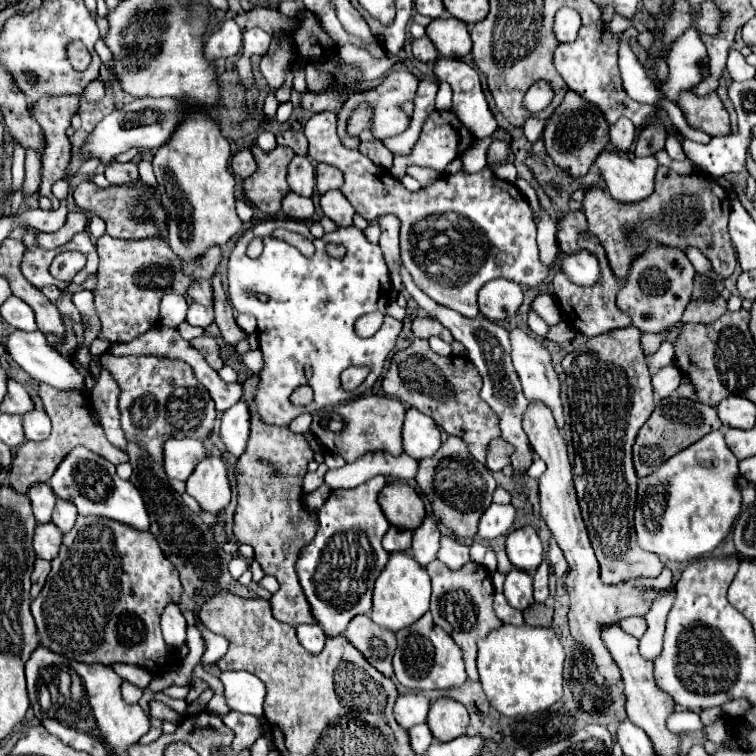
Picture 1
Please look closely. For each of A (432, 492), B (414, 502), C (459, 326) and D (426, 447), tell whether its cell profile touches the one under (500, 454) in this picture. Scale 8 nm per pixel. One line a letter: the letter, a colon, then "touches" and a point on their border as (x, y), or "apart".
A: touches (487, 468)
B: apart
C: touches (511, 447)
D: apart

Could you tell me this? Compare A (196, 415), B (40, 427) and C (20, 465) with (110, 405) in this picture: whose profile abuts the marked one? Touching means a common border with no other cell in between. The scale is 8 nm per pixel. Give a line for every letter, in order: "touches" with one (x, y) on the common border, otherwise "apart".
A: touches (117, 402)
B: apart
C: touches (107, 438)

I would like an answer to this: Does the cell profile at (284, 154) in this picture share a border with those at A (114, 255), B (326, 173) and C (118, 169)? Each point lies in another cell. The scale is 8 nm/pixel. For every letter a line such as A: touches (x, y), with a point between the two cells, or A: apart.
A: apart
B: apart
C: apart

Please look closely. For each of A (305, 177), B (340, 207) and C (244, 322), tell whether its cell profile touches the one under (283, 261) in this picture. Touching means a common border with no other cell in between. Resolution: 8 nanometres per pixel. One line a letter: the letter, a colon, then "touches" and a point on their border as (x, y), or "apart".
A: apart
B: touches (345, 227)
C: touches (250, 314)

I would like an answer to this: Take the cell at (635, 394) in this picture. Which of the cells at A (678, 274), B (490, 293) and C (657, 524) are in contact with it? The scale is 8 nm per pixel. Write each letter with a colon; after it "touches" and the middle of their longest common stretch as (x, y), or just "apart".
A: touches (636, 327)
B: apart
C: touches (635, 530)

